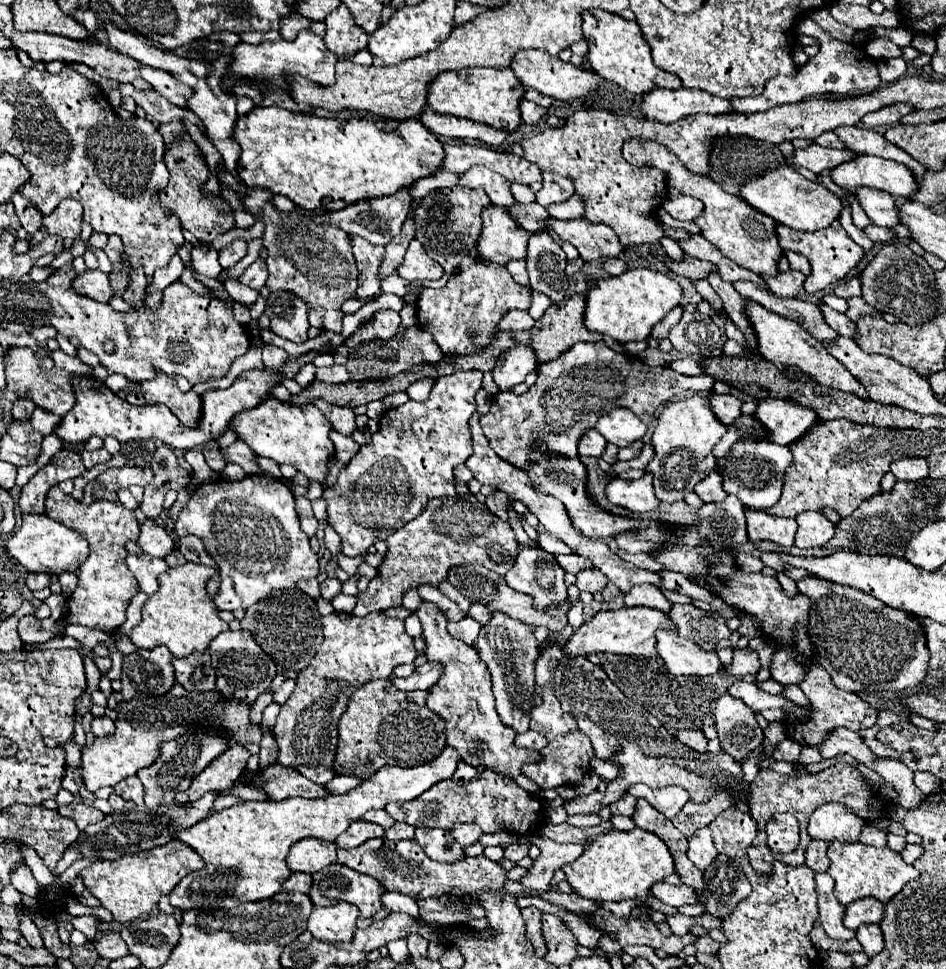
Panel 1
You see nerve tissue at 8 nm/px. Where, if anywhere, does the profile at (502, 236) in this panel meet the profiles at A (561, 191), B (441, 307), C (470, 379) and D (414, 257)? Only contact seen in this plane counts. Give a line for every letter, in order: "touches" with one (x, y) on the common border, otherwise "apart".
A: apart
B: touches (491, 262)
C: apart
D: apart

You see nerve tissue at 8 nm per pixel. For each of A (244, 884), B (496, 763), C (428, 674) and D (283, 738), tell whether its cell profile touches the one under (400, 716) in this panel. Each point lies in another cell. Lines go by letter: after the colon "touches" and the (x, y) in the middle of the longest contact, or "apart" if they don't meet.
A: touches (405, 766)
B: touches (438, 715)
C: touches (406, 690)
D: touches (342, 715)

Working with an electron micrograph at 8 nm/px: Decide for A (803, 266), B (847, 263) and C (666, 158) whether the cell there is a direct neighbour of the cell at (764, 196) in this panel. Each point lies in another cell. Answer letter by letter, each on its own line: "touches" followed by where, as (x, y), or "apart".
A: apart
B: touches (806, 231)
C: touches (758, 210)

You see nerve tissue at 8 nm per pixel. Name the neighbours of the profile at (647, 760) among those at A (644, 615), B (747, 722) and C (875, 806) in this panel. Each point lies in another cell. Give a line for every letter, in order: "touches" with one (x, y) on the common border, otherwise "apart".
A: touches (571, 655)
B: touches (731, 756)
C: touches (750, 793)

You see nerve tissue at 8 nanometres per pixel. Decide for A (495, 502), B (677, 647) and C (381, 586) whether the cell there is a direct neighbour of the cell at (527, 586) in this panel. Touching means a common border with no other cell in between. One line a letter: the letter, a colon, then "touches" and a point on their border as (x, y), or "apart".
A: apart
B: apart
C: touches (513, 560)

